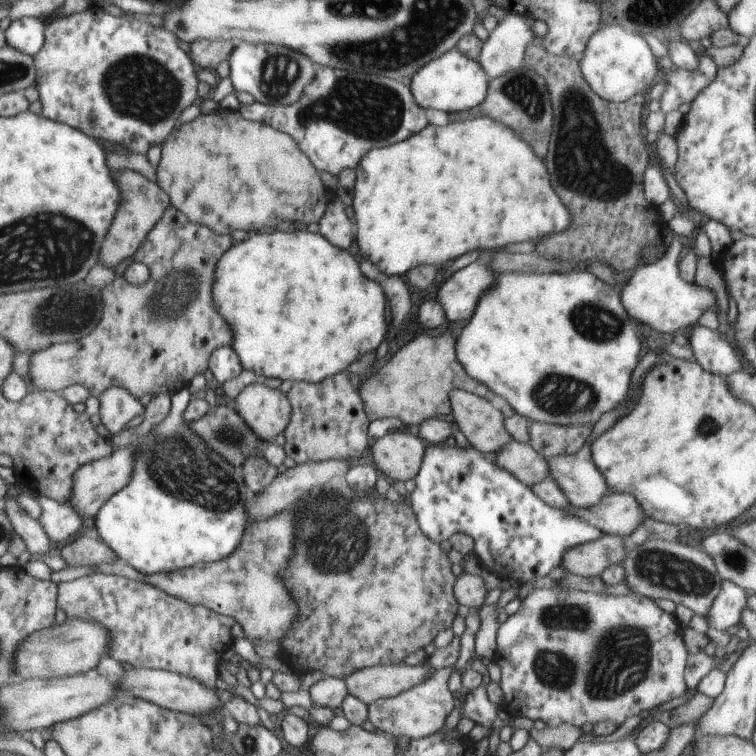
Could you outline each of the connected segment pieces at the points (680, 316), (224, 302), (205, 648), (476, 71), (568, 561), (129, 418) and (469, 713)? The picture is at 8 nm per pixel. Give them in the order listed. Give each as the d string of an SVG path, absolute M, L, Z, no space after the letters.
M674 245L657 261L636 269L628 284L623 286L621 302L626 314L634 320L636 325L651 326L664 335L666 333L675 335L698 325L698 320L704 311L719 312L716 296L710 288L704 288L695 281L688 283L680 276L679 260L676 245Z
M294 230L293 232L282 231L257 231L249 236L246 242L240 242L236 246L232 246L230 250L224 252L221 260L216 262L216 270L214 272L214 284L212 284L212 304L216 308L216 312L228 322L228 326L234 332L234 340L232 340L232 350L238 355L238 360L242 364L244 370L250 370L257 375L268 378L278 378L280 380L306 381L309 383L317 383L324 380L326 376L334 376L347 370L348 366L356 360L362 358L368 352L374 352L386 338L388 334L388 320L384 318L384 306L386 306L386 296L384 290L380 288L378 282L372 282L370 278L366 278L358 266L356 266L356 258L348 252L348 250L340 250L336 246L332 246L322 234L308 231Z
M93 573L78 580L62 582L59 606L67 617L92 620L108 628L113 636L109 656L120 663L130 663L135 669L163 669L191 677L202 682L206 687L215 688L222 657L231 653L234 640L231 628L235 621L230 616L217 614L201 605L194 605L168 595L148 583L136 582L112 574Z
M457 48L432 60L411 76L410 90L421 108L442 112L460 112L479 106L486 97L489 78L478 61L471 60Z
M604 534L599 540L566 552L561 566L580 577L600 577L610 566L621 565L626 558L623 538Z
M122 387L107 388L98 401L101 423L112 435L138 422L145 410L139 399Z
M479 657L474 658L473 662L472 669L480 672L482 676L481 686L478 686L474 691L470 691L467 694L464 708L460 708L460 704L458 703L458 706L447 716L444 728L441 731L442 734L456 729L459 720L463 717L474 721L476 725L490 729L491 732L492 724L498 718L499 706L492 704L487 696L486 686L491 681L488 667L483 665Z

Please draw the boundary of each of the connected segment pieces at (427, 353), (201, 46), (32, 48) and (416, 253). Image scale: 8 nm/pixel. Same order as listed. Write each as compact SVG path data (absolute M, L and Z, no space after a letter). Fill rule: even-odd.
M420 334L418 338L414 338L404 348L400 348L398 352L390 356L388 364L384 364L370 378L366 378L364 382L359 382L358 394L362 397L364 403L364 412L368 416L370 422L374 420L384 420L395 416L401 420L404 426L418 424L420 425L425 419L431 417L450 418L452 413L449 400L449 392L454 389L463 389L475 396L488 399L492 392L478 380L472 379L460 365L457 358L457 350L455 346L457 340L450 334L444 336L428 336L428 334Z
M192 40L188 56L198 68L215 71L220 62L228 61L236 43L231 40Z
M24 17L11 22L5 30L6 43L20 52L28 53L28 56L35 54L44 46L46 22L40 18Z
M474 118L474 120L460 120L460 122L450 122L446 126L426 126L422 136L420 132L414 134L410 140L404 140L400 144L392 144L388 148L370 148L370 150L359 160L356 170L356 180L354 182L354 210L350 211L352 224L355 228L355 238L362 254L372 260L384 272L386 276L403 276L412 268L420 264L443 265L448 260L459 258L466 252L472 250L494 250L502 248L508 244L518 244L518 242L540 241L544 237L556 235L564 232L573 224L573 217L568 206L564 205L560 196L554 192L548 176L546 164L534 154L532 146L526 144L516 132L510 130L510 126L494 122L490 118Z

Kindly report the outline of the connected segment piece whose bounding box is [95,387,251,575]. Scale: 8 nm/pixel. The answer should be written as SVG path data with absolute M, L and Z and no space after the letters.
M187 387L171 394L168 416L152 426L152 430L131 445L136 448L132 480L100 508L95 516L96 530L102 541L124 562L140 573L156 575L192 568L197 563L228 559L243 542L249 524L247 501L251 493L242 476L241 467L232 466L196 434L184 420L190 402Z

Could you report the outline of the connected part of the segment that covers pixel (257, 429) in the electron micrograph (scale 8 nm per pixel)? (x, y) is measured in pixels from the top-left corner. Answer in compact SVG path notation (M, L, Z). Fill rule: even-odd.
M254 382L235 398L234 410L262 442L274 441L291 420L292 406L279 389Z

